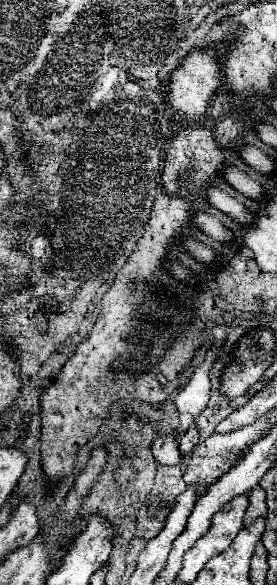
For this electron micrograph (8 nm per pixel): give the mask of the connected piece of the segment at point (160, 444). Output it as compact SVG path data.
M155 430L155 440L153 440L153 458L159 464L179 464L181 462L181 452L177 450L177 436L175 434L161 434Z

